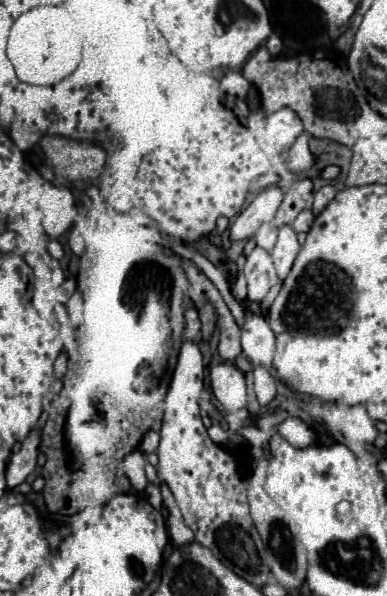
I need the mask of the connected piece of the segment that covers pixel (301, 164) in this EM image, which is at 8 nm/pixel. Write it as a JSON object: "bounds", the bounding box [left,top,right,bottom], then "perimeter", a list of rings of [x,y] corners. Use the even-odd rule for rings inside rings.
{"bounds":[288,134,314,174],"perimeter":[[[300,134],[294,142],[294,146],[290,148],[290,156],[288,156],[288,168],[296,174],[304,172],[306,168],[310,168],[314,162],[310,150],[308,150],[308,136]]]}

